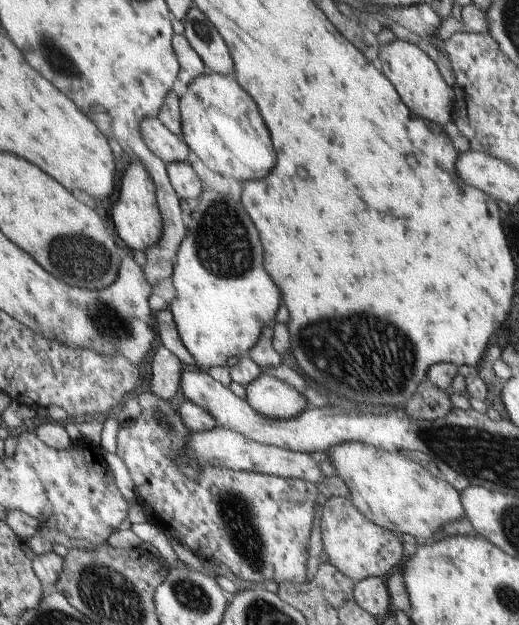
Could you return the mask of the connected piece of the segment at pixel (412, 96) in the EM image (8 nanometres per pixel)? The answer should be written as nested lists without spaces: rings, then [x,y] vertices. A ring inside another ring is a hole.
[[[401,40],[381,46],[378,63],[385,76],[397,87],[400,98],[404,99],[408,106],[413,106],[412,111],[418,117],[423,117],[429,122],[449,122],[451,106],[454,106],[454,94],[449,86],[441,80],[435,64],[429,60],[429,56],[418,45],[410,44]]]

